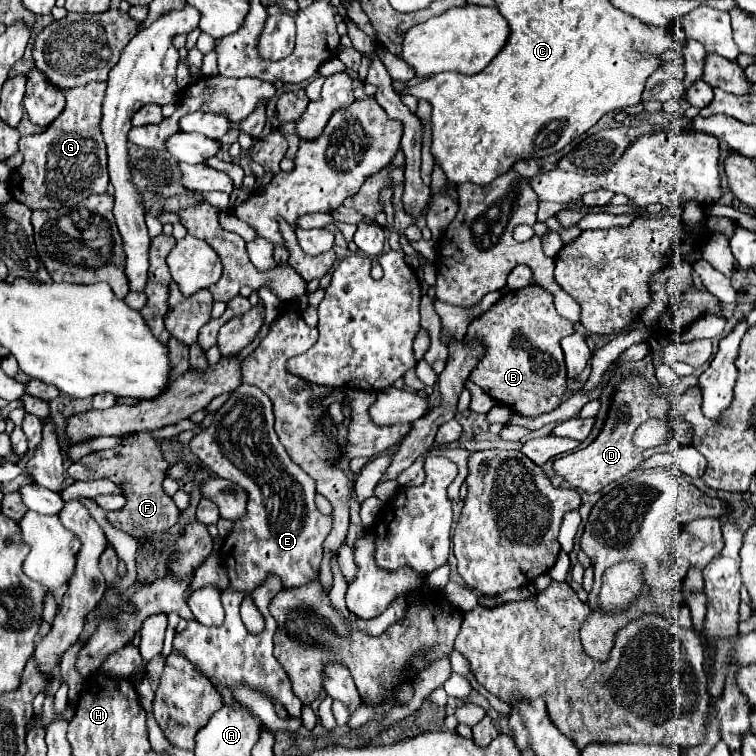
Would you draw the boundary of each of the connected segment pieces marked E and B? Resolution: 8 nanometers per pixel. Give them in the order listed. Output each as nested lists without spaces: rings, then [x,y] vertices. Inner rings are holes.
[[[241,384],[235,392],[229,394],[227,402],[215,412],[213,424],[203,430],[203,434],[197,434],[189,442],[191,452],[217,476],[237,482],[249,496],[247,496],[247,510],[245,516],[241,516],[233,532],[225,538],[221,546],[223,564],[229,572],[229,588],[251,594],[257,586],[265,582],[267,576],[279,576],[283,590],[293,590],[309,584],[319,574],[319,562],[323,554],[323,540],[329,534],[331,516],[323,516],[317,512],[317,506],[313,502],[315,498],[315,482],[305,474],[293,460],[289,458],[287,450],[279,442],[275,430],[273,430],[273,406],[267,394],[263,394],[257,386]]]
[[[525,286],[519,290],[507,292],[483,316],[475,318],[469,324],[467,338],[481,338],[485,342],[485,358],[481,358],[481,362],[477,364],[477,370],[473,370],[471,380],[479,388],[483,388],[495,402],[505,404],[513,412],[519,412],[531,418],[543,412],[551,412],[561,404],[561,396],[565,394],[567,372],[565,372],[563,350],[559,342],[563,336],[571,332],[573,332],[573,322],[557,314],[553,306],[553,298],[547,290],[541,290],[539,286]]]

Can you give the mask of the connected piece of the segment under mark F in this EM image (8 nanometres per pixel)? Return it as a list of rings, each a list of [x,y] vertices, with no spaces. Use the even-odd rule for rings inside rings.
[[[149,432],[127,434],[127,436],[123,436],[121,446],[83,456],[79,462],[71,464],[67,472],[73,480],[107,478],[107,480],[115,482],[117,486],[121,486],[125,490],[123,496],[127,498],[127,504],[117,512],[109,512],[107,518],[115,528],[131,534],[135,540],[139,538],[141,532],[165,534],[173,524],[177,524],[179,508],[175,506],[171,496],[165,494],[165,490],[161,486],[165,472],[167,472],[167,462],[161,456],[157,440],[153,440],[149,436]]]

